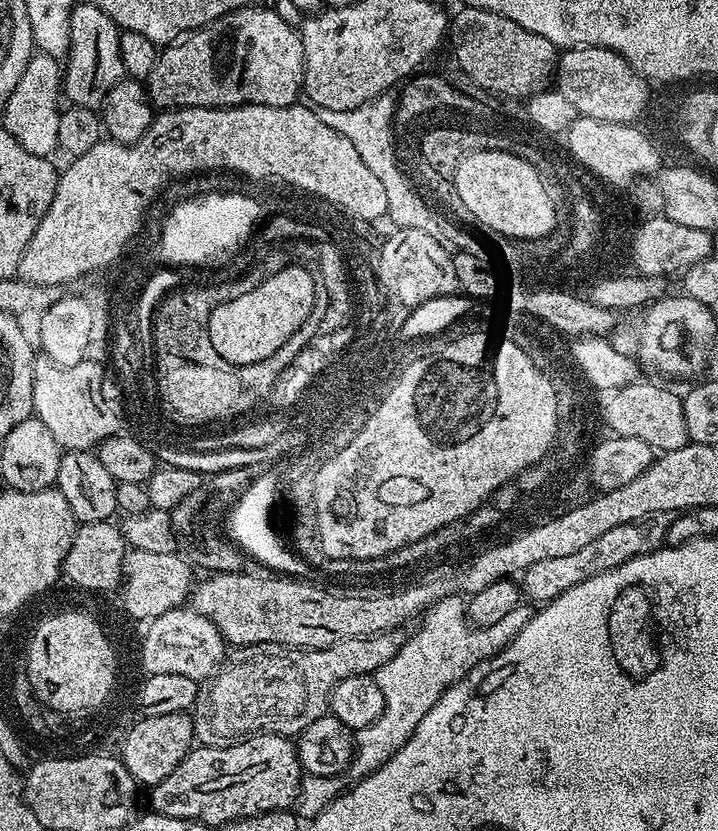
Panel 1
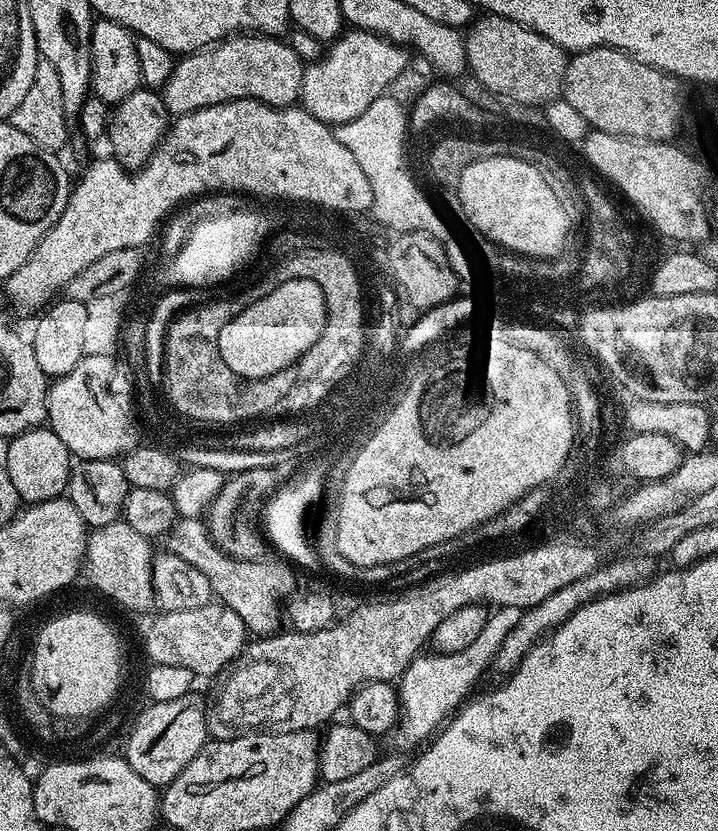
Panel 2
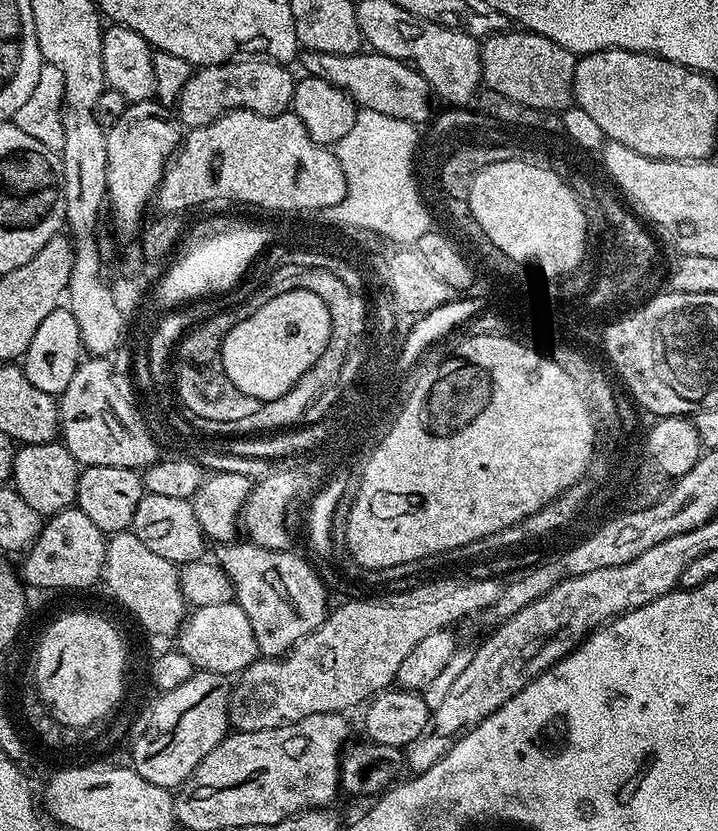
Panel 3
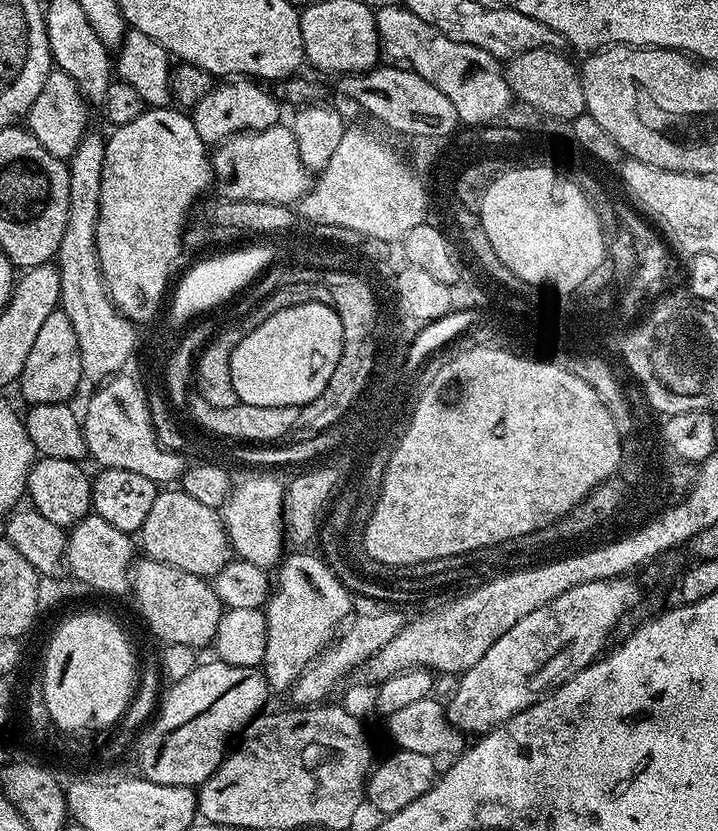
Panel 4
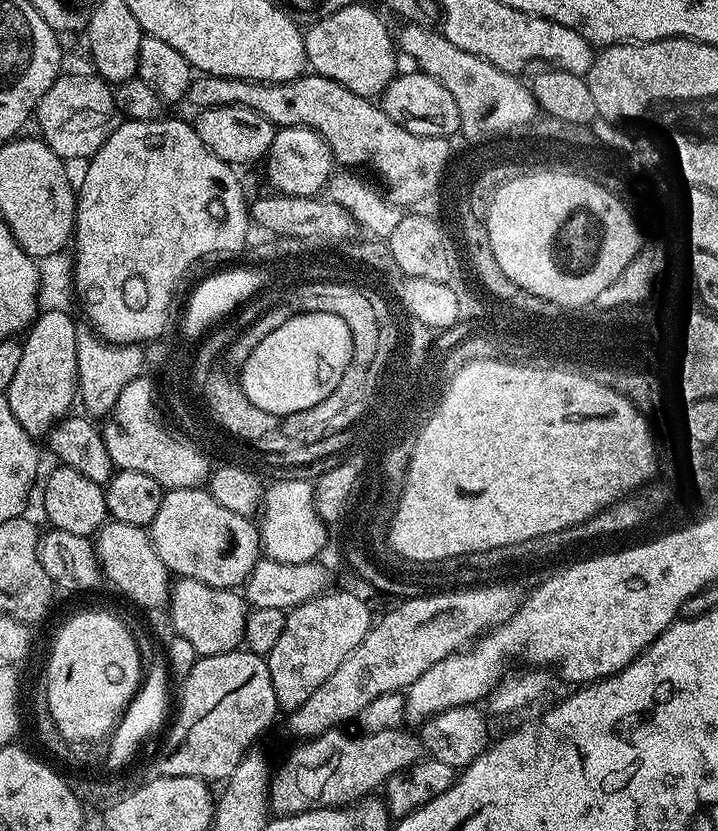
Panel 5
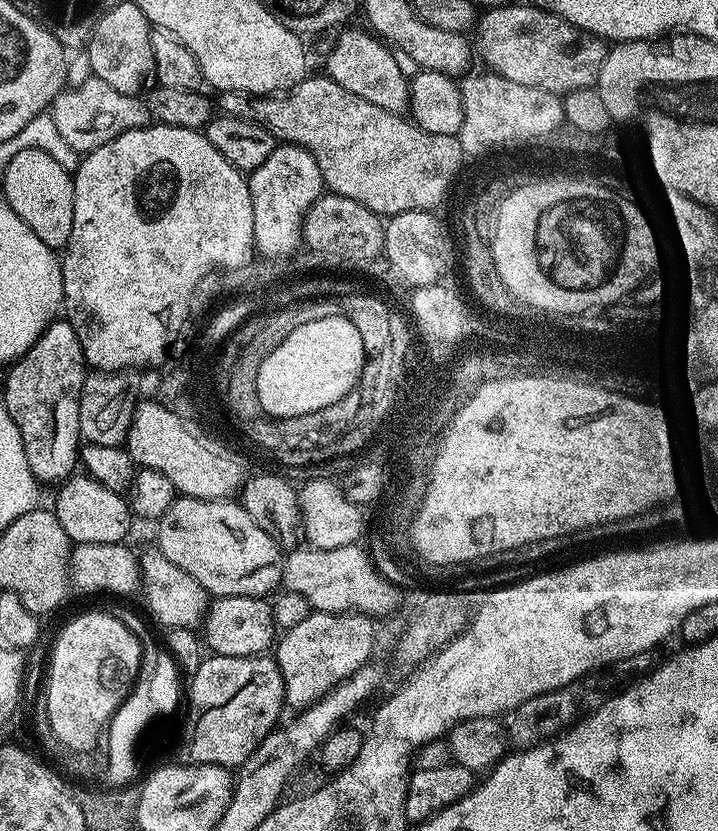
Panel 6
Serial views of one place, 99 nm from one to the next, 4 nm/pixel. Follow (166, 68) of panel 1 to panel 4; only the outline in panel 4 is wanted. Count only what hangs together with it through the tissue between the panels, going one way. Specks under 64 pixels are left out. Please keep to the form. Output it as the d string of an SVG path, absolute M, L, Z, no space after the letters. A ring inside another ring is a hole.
M232 78L227 82L220 82L213 86L210 94L206 94L190 109L194 130L198 130L198 138L202 138L204 143L209 146L215 146L222 140L228 140L232 136L238 135L239 132L265 132L267 128L277 127L281 123L281 101L279 99L276 101L264 88L267 87L263 83L252 78Z

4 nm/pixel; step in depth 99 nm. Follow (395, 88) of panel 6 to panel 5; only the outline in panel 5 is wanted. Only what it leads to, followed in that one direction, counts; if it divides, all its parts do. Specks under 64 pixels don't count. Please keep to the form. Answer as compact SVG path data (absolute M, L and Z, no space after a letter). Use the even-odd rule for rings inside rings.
M353 2L309 25L304 32L304 56L315 75L328 77L368 99L379 97L398 70L393 35L391 38L381 16L360 2Z

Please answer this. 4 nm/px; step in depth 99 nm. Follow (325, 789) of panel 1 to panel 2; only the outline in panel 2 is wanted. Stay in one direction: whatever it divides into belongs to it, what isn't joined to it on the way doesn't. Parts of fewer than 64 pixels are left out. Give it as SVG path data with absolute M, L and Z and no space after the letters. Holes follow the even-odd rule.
M514 606L497 607L489 615L486 626L482 626L482 634L478 634L466 650L436 652L432 656L421 654L410 662L410 666L398 677L398 719L390 733L393 749L414 748L437 731L469 695L468 690L480 674L495 661L496 651L502 646L506 634L518 626L520 613L521 609Z

